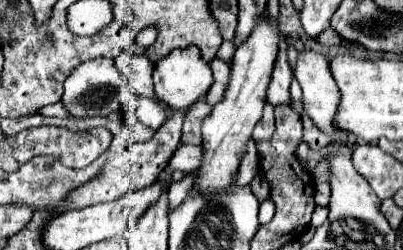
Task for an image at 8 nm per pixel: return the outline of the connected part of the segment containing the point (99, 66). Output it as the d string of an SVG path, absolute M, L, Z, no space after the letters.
M101 57L101 59L91 59L83 65L79 65L63 83L63 107L73 119L87 119L95 115L109 115L113 111L121 109L121 87L125 87L119 71L113 65L113 59Z

